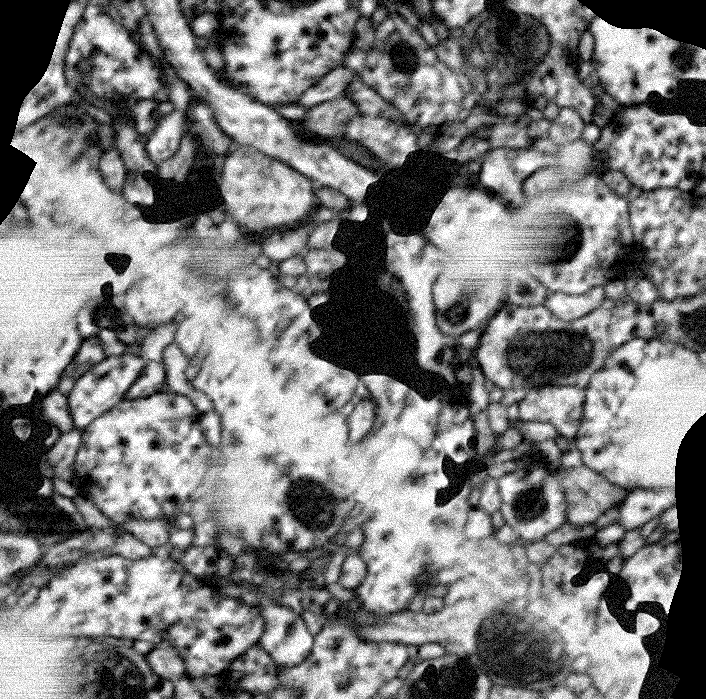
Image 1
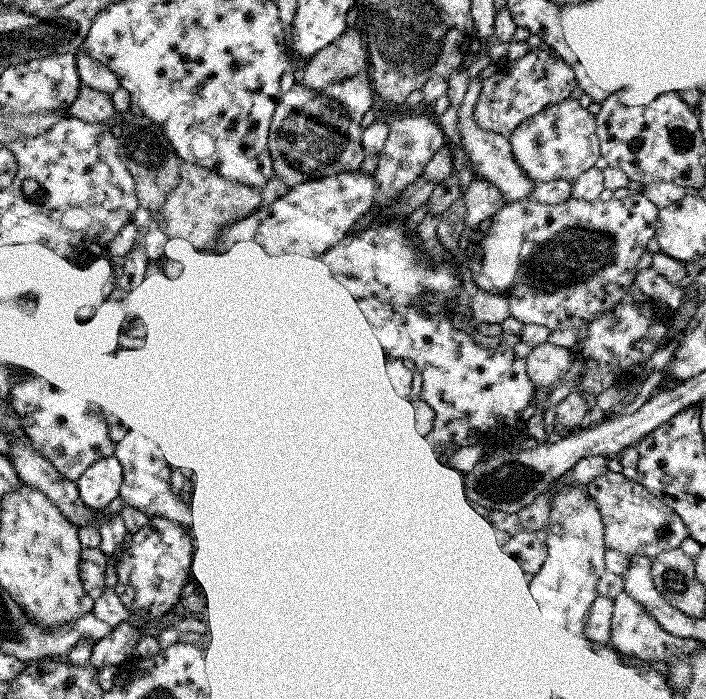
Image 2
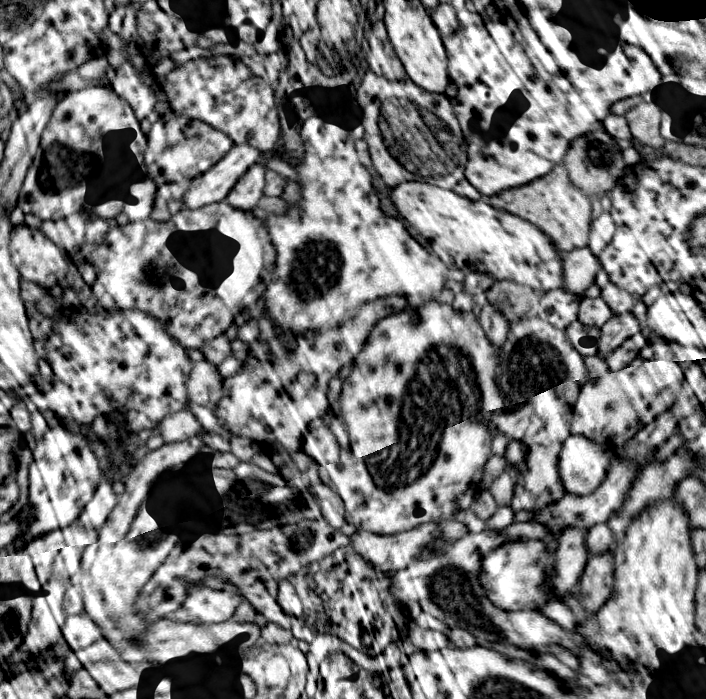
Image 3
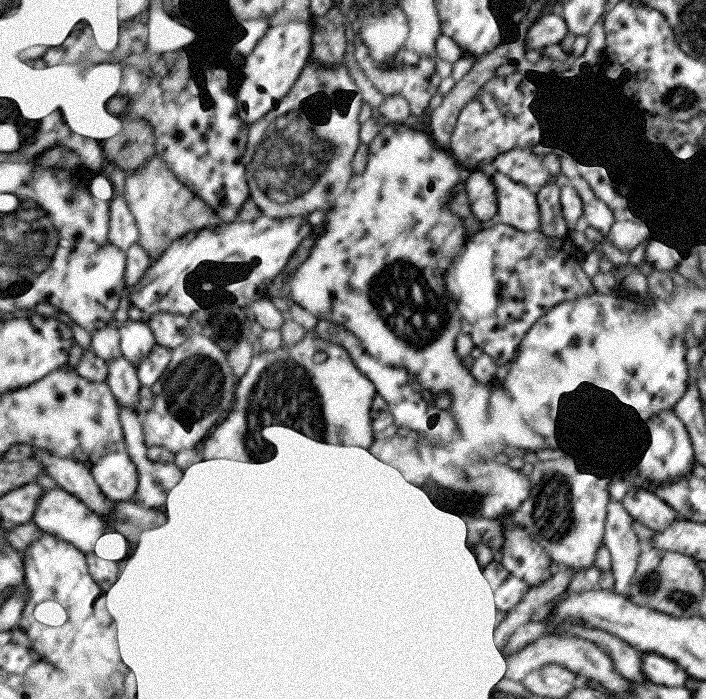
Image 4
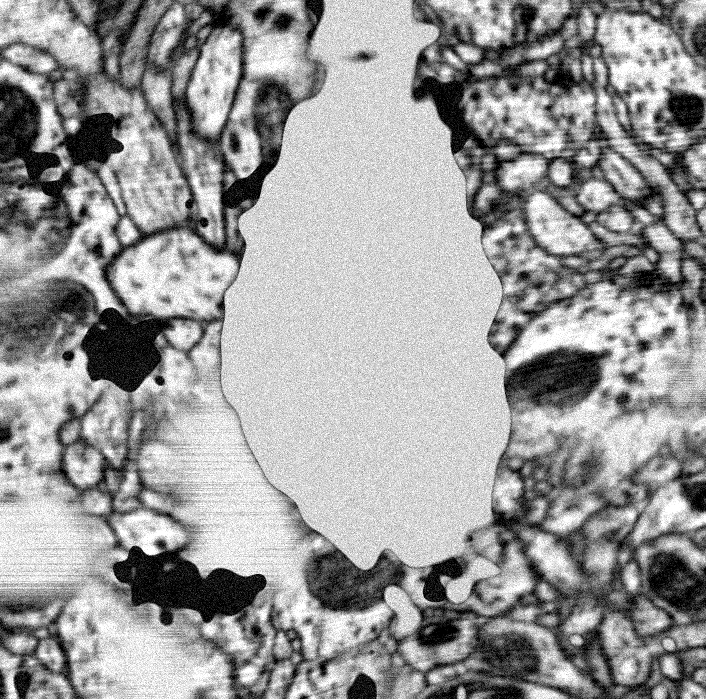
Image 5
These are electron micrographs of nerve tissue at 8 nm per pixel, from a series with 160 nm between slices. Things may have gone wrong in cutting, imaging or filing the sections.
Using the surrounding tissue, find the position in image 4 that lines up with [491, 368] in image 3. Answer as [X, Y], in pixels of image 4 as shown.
[239, 384]

